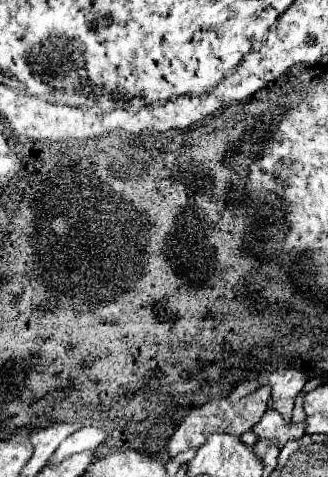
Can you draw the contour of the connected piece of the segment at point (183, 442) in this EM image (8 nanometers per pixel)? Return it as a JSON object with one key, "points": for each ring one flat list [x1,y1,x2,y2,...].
{"points":[[259,387,255,393,239,399,237,403,231,403,227,397,221,399,213,399,201,407,195,407,189,411,189,415,185,417,185,421,179,425,179,429,175,431,175,435,169,441,169,457,173,459,177,453,183,453,187,449,199,449,209,435,213,433,229,433,235,437,241,437,245,431,249,431,267,411,269,407,269,387]]}

